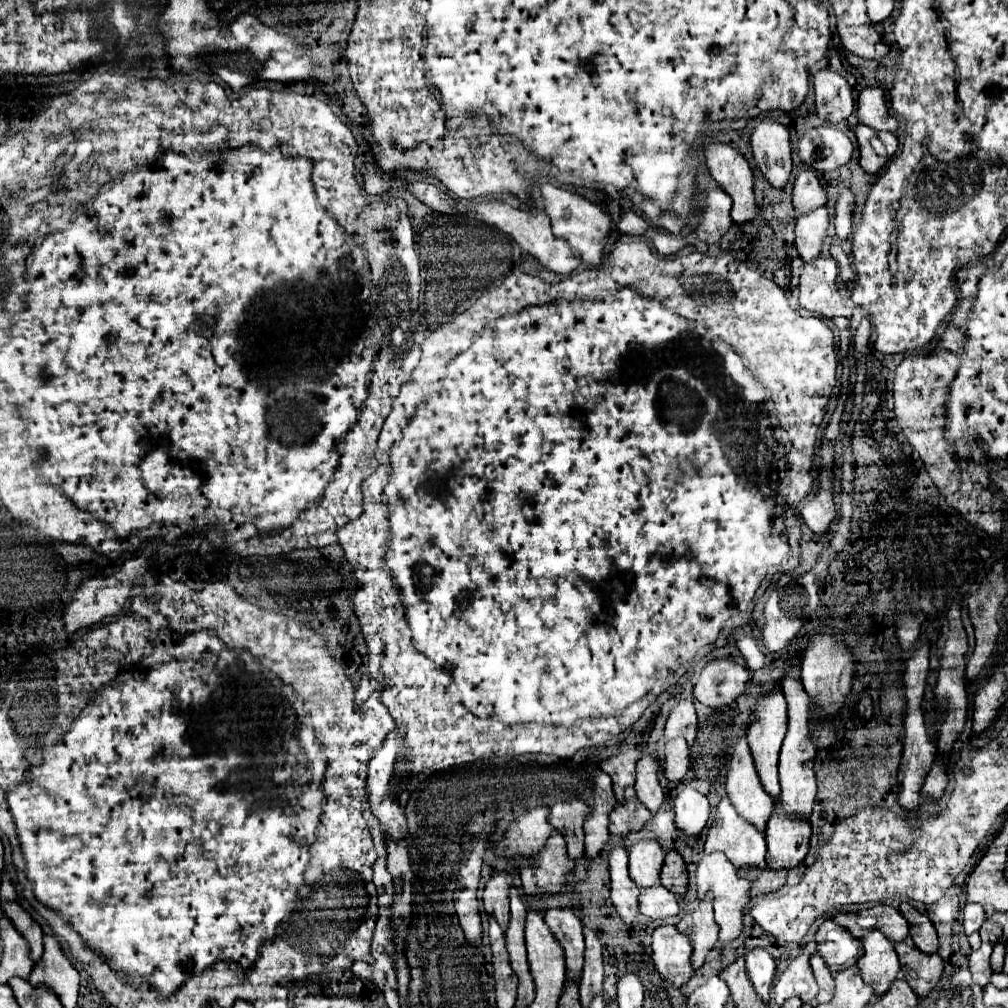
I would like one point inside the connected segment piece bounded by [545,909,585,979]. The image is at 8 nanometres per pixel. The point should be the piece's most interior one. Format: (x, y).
(564, 923)

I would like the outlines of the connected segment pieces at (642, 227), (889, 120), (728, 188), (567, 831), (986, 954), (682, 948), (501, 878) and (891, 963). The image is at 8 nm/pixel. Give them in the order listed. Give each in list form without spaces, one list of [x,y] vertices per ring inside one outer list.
[[[635,211],[623,213],[617,221],[617,231],[623,233],[623,235],[645,235],[647,227],[651,229],[651,225],[641,215],[637,215]]]
[[[867,87],[859,93],[857,99],[857,117],[859,123],[869,125],[877,131],[897,131],[897,121],[889,115],[883,89],[879,87]]]
[[[713,141],[705,147],[705,159],[711,177],[733,199],[733,221],[751,221],[755,217],[757,203],[753,197],[753,173],[745,157],[733,145]]]
[[[559,799],[549,811],[549,823],[565,837],[571,859],[583,855],[583,821],[589,811],[579,799]]]
[[[983,943],[979,949],[975,949],[971,955],[969,955],[969,969],[973,973],[973,983],[985,987],[989,983],[989,977],[991,977],[991,967],[989,967],[989,957],[991,957],[991,951],[993,951],[993,945],[991,943]]]
[[[661,925],[653,931],[653,963],[663,979],[681,987],[693,975],[691,939],[675,925]]]
[[[497,871],[483,889],[483,907],[499,921],[503,929],[509,923],[509,887],[511,875],[507,871]]]
[[[871,929],[861,943],[865,953],[857,959],[857,967],[873,991],[881,995],[889,989],[899,973],[899,959],[893,949],[893,941],[889,941],[881,931]]]

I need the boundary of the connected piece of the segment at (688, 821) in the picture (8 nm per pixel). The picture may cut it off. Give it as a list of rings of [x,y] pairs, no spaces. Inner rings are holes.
[[[683,787],[679,789],[679,793],[673,799],[675,805],[675,825],[687,833],[687,835],[699,835],[709,819],[709,801],[705,795],[701,795],[699,791],[695,791],[693,787]]]

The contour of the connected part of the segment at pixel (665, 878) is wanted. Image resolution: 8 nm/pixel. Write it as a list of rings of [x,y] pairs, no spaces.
[[[667,851],[665,855],[665,863],[661,867],[661,885],[677,895],[683,895],[687,889],[687,869],[677,851]]]

